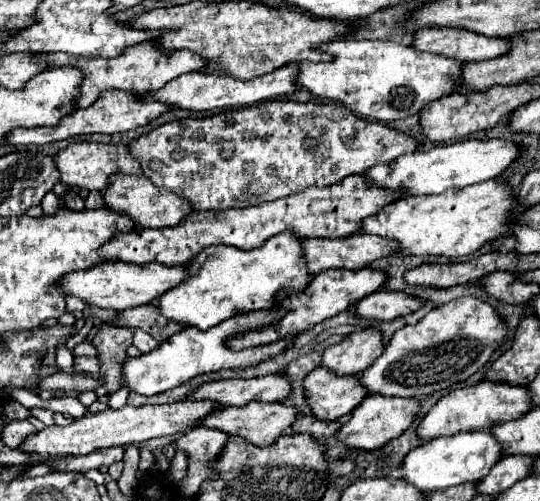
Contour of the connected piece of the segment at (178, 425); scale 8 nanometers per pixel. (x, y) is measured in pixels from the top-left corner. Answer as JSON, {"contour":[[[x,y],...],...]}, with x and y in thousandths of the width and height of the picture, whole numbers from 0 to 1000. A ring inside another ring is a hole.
{"contour":[[[326,800],[319,808],[267,808],[267,812],[230,812],[222,820],[200,816],[189,824],[159,824],[148,836],[137,836],[122,852],[81,852],[70,864],[59,864],[48,872],[48,880],[37,888],[41,900],[52,904],[70,904],[78,912],[96,912],[96,908],[159,908],[189,892],[211,892],[211,888],[241,888],[256,880],[270,880],[281,872],[300,872],[300,868],[322,868],[333,860],[344,860],[356,852],[367,836],[381,832],[400,808],[393,800]]]}

